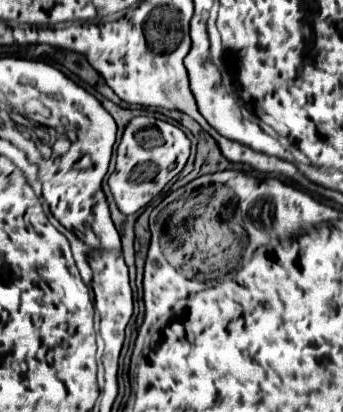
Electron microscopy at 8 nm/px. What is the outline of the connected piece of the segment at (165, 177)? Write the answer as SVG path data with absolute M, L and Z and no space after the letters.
M150 116L132 118L118 146L116 170L108 178L108 186L112 190L118 210L130 216L136 214L140 208L144 208L184 168L188 156L190 156L190 140L178 126Z

